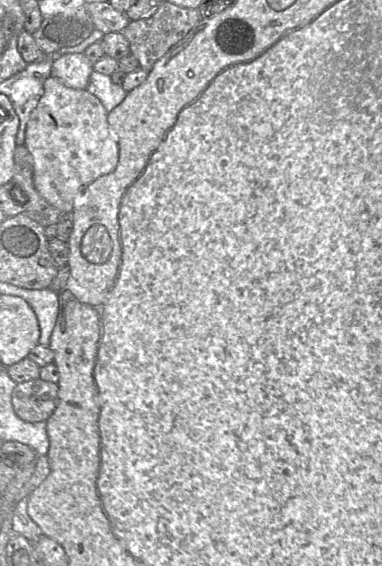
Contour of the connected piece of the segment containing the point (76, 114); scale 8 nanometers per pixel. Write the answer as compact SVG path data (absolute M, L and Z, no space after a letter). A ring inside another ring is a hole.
M48 77L44 92L26 125L25 146L33 158L33 184L37 192L63 215L73 211L78 192L115 170L118 142L111 131L105 107L87 89L73 89Z

